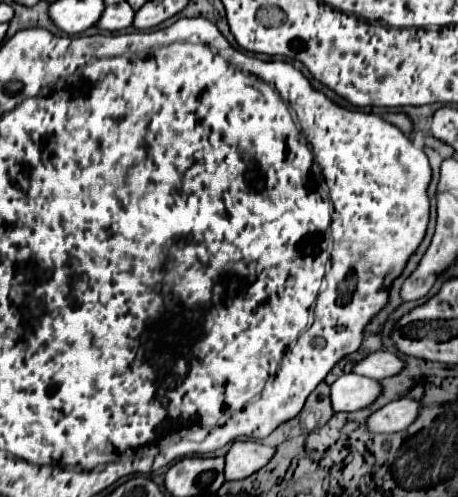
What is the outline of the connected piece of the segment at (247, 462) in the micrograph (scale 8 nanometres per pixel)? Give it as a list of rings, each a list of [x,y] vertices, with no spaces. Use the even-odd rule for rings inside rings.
[[[246,440],[246,442],[234,442],[230,452],[226,454],[226,480],[244,480],[250,474],[258,472],[260,468],[264,468],[272,456],[274,456],[276,448],[258,444],[254,440]]]

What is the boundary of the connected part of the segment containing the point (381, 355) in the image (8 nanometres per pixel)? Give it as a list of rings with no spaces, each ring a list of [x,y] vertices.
[[[382,350],[382,352],[372,352],[364,360],[360,360],[354,366],[354,372],[374,380],[384,380],[398,374],[402,368],[406,368],[406,362],[398,354]]]

